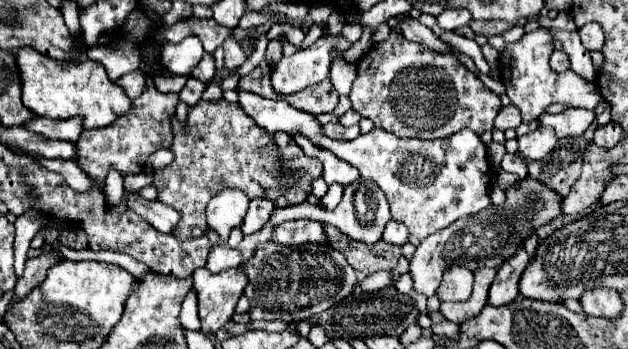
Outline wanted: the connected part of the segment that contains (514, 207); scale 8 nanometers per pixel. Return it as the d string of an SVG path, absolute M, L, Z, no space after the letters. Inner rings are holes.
M525 178L519 186L519 190L507 192L507 206L505 208L489 208L487 212L479 212L471 218L457 220L455 224L427 236L423 240L409 264L409 274L415 282L415 292L425 294L427 298L435 294L441 276L447 266L465 266L469 270L475 270L479 266L491 266L499 268L517 248L519 238L525 238L529 228L539 228L541 224L547 224L553 216L561 212L561 200L557 194L549 188L545 188L539 180ZM507 210L507 212L505 212Z

